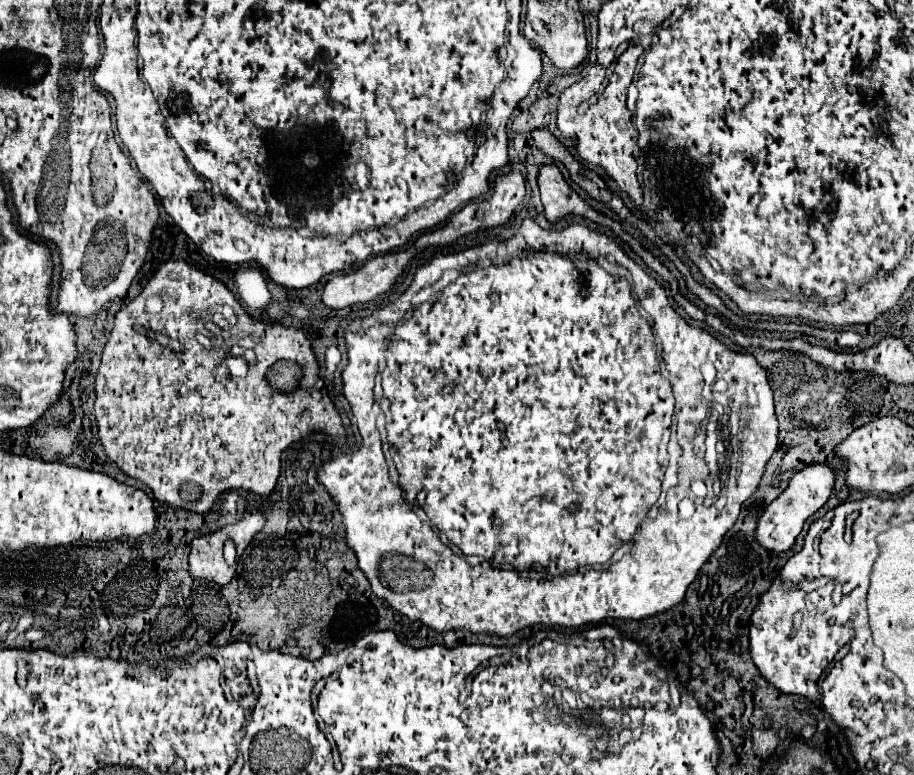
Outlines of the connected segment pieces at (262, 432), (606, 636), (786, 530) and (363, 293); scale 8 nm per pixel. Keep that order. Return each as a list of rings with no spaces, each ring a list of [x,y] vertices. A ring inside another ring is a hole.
[[[184,260],[163,262],[146,288],[116,313],[114,328],[96,374],[94,416],[104,452],[124,474],[144,482],[156,500],[200,516],[208,516],[216,500],[236,488],[268,500],[278,484],[280,454],[308,434],[320,432],[340,442],[346,440],[346,428],[320,378],[318,358],[304,332],[298,328],[272,330],[264,322],[256,322],[220,280]],[[226,304],[230,314],[224,312]],[[196,334],[210,338],[216,348],[230,348],[232,344],[254,348],[258,364],[252,366],[244,378],[236,378],[230,374],[228,366],[222,364],[216,350],[210,352],[198,344]],[[276,358],[300,360],[300,364],[304,364],[304,384],[300,384],[298,390],[280,394],[270,388],[266,370]],[[184,486],[196,486],[196,500],[184,500]]]
[[[606,624],[584,632],[584,638],[588,638],[588,640],[604,640],[604,646],[612,646],[614,636],[618,636],[618,632],[612,626],[606,626]]]
[[[812,464],[806,466],[804,470],[800,470],[788,484],[788,488],[766,508],[766,512],[762,514],[760,522],[758,522],[758,542],[774,552],[784,552],[788,550],[796,536],[802,532],[804,522],[826,504],[826,500],[832,494],[832,484],[834,484],[834,474],[828,466],[824,464]]]
[[[412,250],[408,252],[392,252],[392,254],[384,254],[384,256],[376,256],[372,260],[368,260],[360,270],[356,272],[350,272],[350,274],[344,274],[344,276],[334,276],[326,288],[324,288],[324,294],[322,294],[322,302],[328,306],[328,308],[334,308],[334,310],[342,310],[342,308],[348,308],[348,306],[356,306],[356,304],[368,304],[370,300],[374,300],[376,296],[382,296],[386,292],[390,292],[398,280],[398,276],[402,276],[404,268],[406,268],[406,262],[412,258]]]

